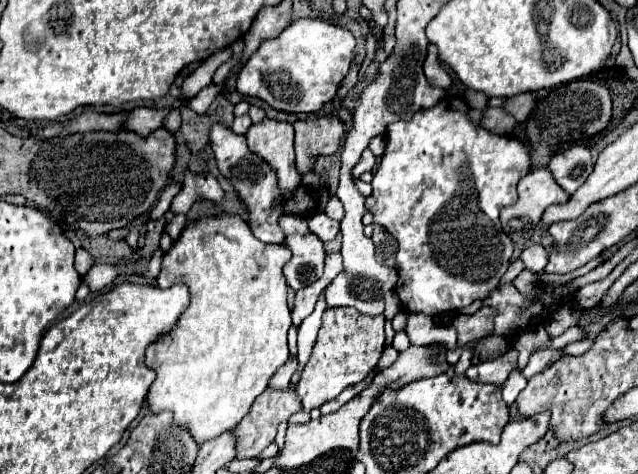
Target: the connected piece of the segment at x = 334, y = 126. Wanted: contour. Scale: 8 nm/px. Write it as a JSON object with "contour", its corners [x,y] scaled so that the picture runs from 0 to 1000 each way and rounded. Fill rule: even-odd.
{"contour":[[[531,203],[519,211],[519,224],[525,228],[522,236],[494,249],[494,253],[472,253],[462,257],[462,329],[466,329],[466,359],[475,363],[481,359],[481,338],[487,325],[506,325],[519,329],[528,321],[541,291],[541,262],[528,245],[531,224]]]}

